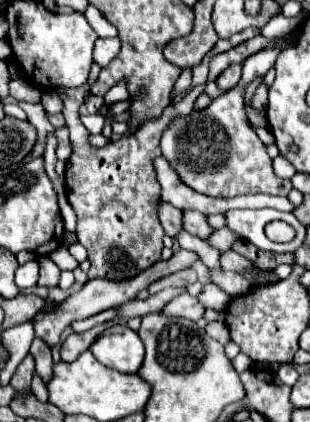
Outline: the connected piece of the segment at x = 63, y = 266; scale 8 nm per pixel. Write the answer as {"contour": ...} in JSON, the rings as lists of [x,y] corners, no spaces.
{"contour":[[[63,246],[51,253],[49,257],[62,271],[74,271],[79,266],[76,259]]]}

